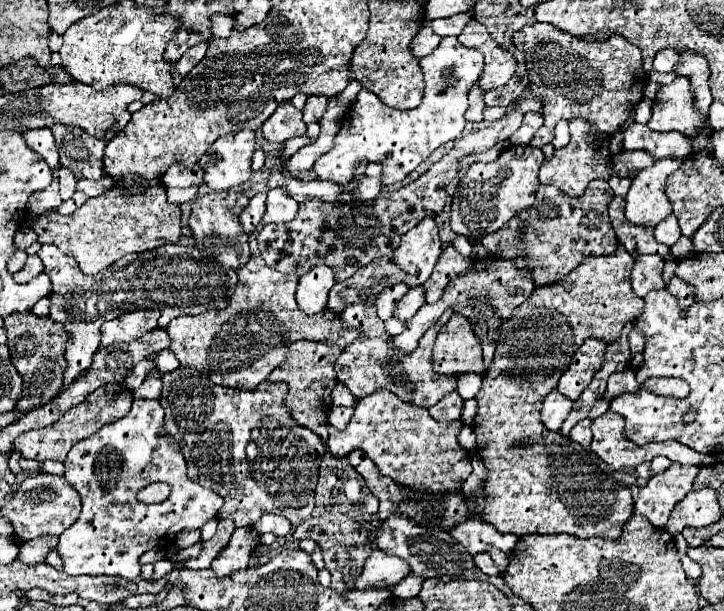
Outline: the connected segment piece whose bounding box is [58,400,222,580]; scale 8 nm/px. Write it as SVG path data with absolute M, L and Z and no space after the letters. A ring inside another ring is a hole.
M134 400L132 410L124 418L100 428L90 438L76 442L66 456L64 466L64 478L82 498L80 518L68 530L64 530L58 540L58 554L62 556L64 572L72 576L108 574L134 580L140 576L138 558L146 550L160 546L162 542L170 542L184 528L200 528L206 520L214 518L222 506L222 498L214 490L198 486L188 478L188 466L178 442L164 434L164 410L158 400ZM152 482L166 482L172 488L168 500L162 504L142 504L136 498L138 490Z

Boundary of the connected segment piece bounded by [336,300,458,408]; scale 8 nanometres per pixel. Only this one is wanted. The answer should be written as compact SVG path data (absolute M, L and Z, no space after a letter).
M358 300L354 302L354 306L348 306L342 312L342 320L348 326L356 326L362 330L360 338L354 340L350 346L346 346L344 352L340 354L340 360L336 360L337 380L346 384L352 394L362 398L380 388L388 388L394 394L398 394L404 402L428 408L436 404L438 400L442 400L448 392L456 390L458 376L436 374L432 368L432 348L434 348L438 330L448 322L448 318L452 316L452 310L446 310L440 316L440 320L426 330L426 334L418 342L418 348L412 350L410 354L398 354L398 350L390 350L390 336L384 330L384 322L370 312L376 312L376 300Z

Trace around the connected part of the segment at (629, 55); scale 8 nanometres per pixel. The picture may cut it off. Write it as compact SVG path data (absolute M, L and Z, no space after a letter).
M534 24L514 34L514 44L526 54L526 68L530 74L532 92L544 102L544 126L538 128L530 146L542 148L554 138L558 120L586 118L598 132L614 134L626 118L630 118L636 104L642 100L642 86L648 74L642 68L642 54L622 36L610 36L606 42L584 42L550 24Z

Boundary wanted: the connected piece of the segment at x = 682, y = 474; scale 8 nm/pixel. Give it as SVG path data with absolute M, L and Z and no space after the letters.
M674 462L668 470L652 476L640 490L634 512L646 516L656 528L664 528L674 504L692 490L696 474L696 466L682 466Z

